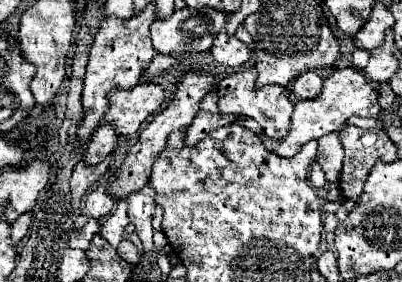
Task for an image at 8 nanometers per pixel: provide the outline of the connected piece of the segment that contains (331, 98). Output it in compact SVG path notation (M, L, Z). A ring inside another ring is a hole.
M344 68L344 70L336 70L328 80L324 80L324 88L322 94L316 100L300 100L294 106L294 114L292 114L292 128L290 134L286 136L286 140L276 142L270 140L268 136L260 136L262 144L266 150L290 158L294 156L306 142L310 140L318 140L324 134L330 132L338 132L344 122L350 116L364 116L364 118L376 118L380 114L380 104L378 104L378 92L370 86L370 82L366 82L363 73L354 70L354 68Z

